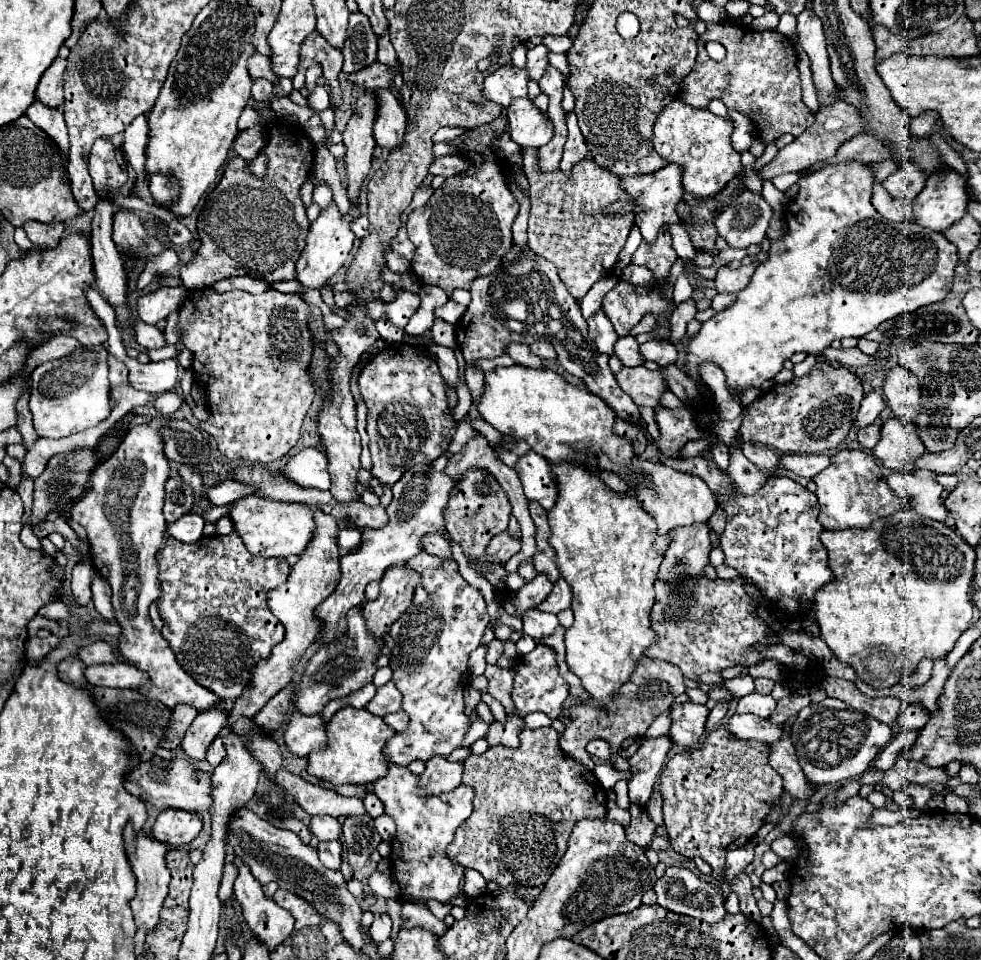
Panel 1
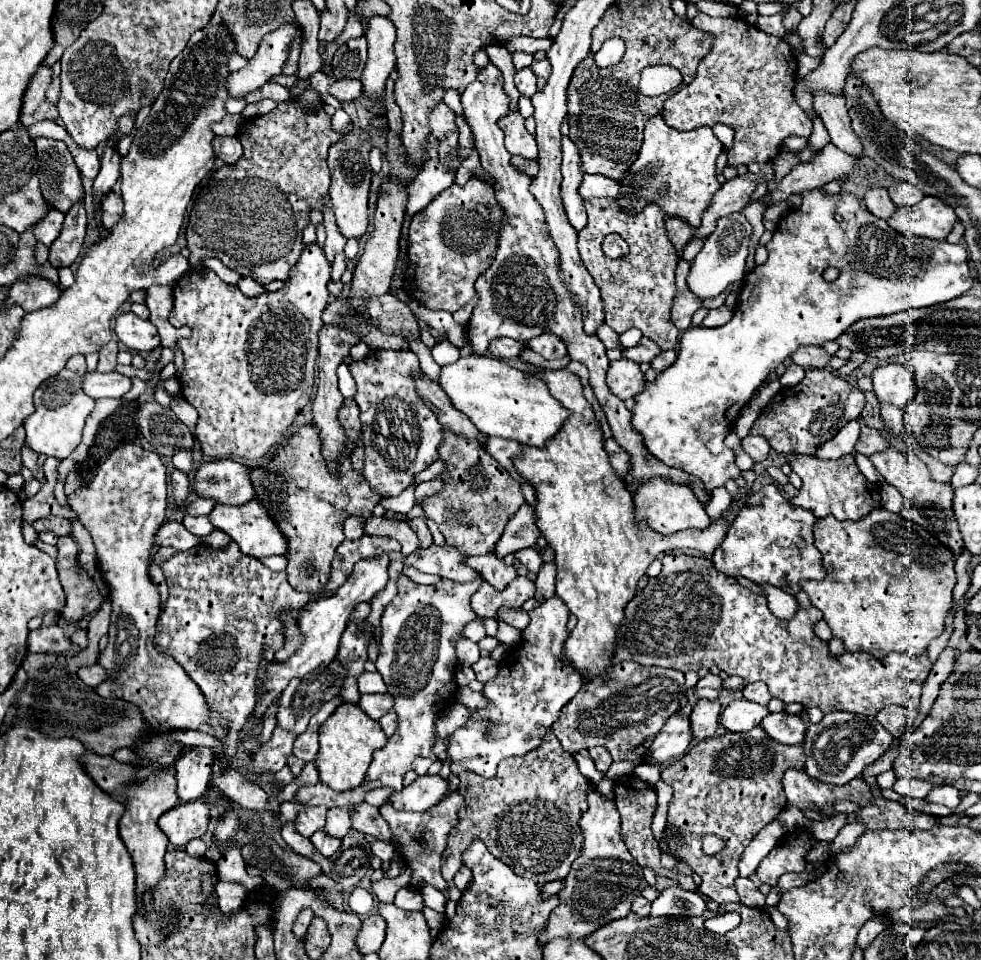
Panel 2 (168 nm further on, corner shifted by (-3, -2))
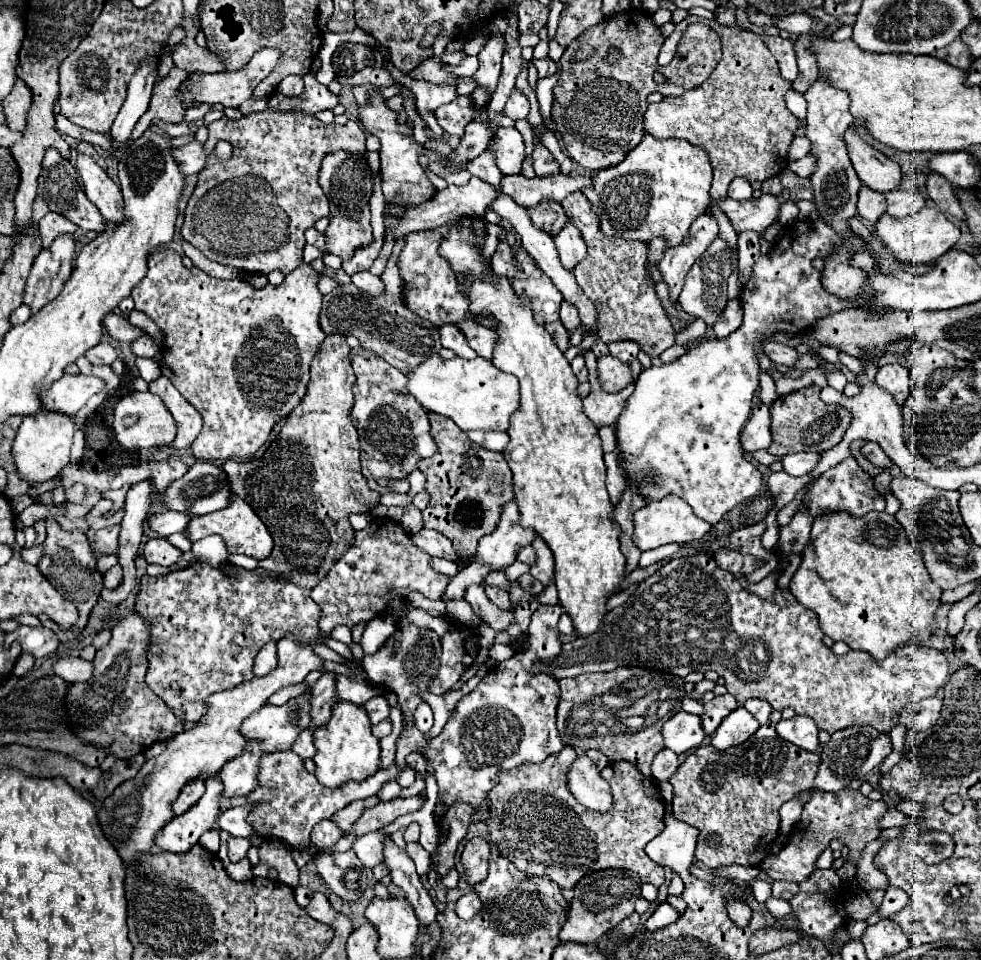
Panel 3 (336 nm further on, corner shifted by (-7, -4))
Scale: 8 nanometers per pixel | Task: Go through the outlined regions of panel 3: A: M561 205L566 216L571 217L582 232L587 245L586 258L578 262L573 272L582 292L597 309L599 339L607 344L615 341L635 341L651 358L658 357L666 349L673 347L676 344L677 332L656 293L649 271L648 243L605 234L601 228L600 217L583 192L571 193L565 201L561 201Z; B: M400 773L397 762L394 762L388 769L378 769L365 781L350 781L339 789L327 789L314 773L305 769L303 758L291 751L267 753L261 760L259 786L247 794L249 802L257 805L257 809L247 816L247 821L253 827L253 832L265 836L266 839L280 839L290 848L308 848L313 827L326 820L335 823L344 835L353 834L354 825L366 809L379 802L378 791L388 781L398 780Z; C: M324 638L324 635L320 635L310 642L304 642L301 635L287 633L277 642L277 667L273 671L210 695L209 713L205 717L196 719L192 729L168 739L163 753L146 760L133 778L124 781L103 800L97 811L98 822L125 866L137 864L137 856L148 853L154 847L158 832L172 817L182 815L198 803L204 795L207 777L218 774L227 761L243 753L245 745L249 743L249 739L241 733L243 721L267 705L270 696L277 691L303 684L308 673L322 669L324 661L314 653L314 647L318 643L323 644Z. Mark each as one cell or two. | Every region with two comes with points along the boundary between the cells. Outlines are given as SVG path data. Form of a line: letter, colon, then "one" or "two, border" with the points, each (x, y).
A: one
B: two, border (376, 796), (367, 796), (364, 799), (354, 800), (338, 810), (331, 819)
C: two, border (204, 780), (200, 777), (194, 777), (184, 785), (172, 803), (174, 816)

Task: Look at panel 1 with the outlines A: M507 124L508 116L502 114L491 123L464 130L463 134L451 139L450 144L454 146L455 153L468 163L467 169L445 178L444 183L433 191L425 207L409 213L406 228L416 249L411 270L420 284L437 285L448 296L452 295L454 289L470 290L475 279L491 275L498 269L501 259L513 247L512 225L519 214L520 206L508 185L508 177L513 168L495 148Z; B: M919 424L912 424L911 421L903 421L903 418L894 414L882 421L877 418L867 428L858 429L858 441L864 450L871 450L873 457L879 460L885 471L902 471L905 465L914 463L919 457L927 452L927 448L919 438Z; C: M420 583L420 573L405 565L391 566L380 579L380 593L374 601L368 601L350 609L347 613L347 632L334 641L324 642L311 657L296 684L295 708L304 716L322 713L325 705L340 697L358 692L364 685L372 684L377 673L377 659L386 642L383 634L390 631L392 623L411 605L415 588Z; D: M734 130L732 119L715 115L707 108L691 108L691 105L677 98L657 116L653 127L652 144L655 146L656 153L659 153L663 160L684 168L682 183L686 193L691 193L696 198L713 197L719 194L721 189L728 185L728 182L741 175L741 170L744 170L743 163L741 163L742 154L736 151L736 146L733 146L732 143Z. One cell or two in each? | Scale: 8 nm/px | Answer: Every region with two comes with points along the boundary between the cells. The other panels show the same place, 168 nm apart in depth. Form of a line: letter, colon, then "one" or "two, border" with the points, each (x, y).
A: one
B: two, border (882, 421), (880, 436), (871, 450)
C: two, border (363, 603), (362, 611), (366, 619), (366, 626), (381, 638)
D: one

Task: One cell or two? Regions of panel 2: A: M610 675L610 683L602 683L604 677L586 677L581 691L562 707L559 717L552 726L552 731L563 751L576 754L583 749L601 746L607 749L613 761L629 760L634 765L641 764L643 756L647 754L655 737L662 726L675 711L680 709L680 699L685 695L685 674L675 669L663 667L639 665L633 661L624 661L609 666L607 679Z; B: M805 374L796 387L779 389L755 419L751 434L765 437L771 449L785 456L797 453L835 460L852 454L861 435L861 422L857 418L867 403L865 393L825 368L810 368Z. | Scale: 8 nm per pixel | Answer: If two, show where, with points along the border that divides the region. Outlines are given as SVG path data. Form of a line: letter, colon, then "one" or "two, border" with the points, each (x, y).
A: one
B: two, border (856, 420), (849, 420), (813, 454)

